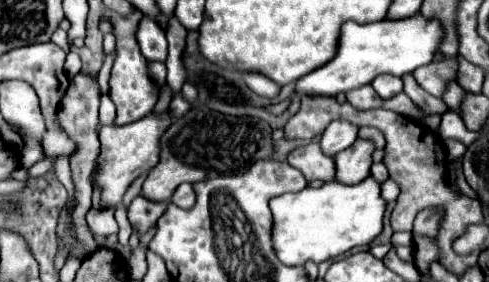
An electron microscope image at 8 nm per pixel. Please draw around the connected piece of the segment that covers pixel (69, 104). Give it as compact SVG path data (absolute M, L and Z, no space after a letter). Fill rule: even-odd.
M77 74L71 80L71 86L59 106L59 122L63 126L63 130L71 136L71 140L75 140L75 152L71 154L71 178L73 178L73 186L75 186L75 206L69 208L65 206L63 212L59 214L59 226L57 226L57 238L65 238L71 236L75 240L79 240L83 244L83 248L91 254L95 250L99 250L97 240L93 238L85 214L91 208L91 194L93 194L93 186L91 186L91 168L93 168L93 160L99 154L99 138L97 138L97 128L99 128L99 86L95 84L95 80L91 80L89 76ZM73 222L75 224L75 232L69 232L67 224Z

